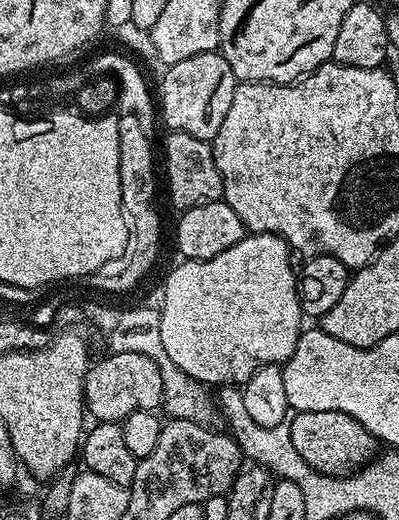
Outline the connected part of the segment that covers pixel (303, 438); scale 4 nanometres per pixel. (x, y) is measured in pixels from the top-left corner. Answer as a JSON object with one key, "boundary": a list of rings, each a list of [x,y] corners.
{"boundary":[[[296,411],[290,416],[289,430],[293,449],[301,453],[301,461],[308,463],[314,471],[326,475],[350,475],[376,458],[377,440],[371,436],[369,429],[353,417],[336,411],[313,413],[312,411]]]}

